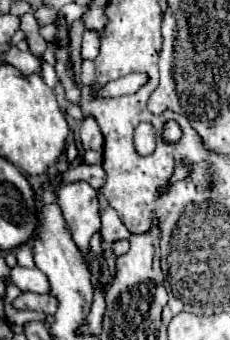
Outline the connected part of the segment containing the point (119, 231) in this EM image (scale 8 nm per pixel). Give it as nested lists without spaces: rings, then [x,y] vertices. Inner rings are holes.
[[[97,190],[100,207],[103,209],[101,214],[100,233],[104,241],[114,243],[118,239],[128,239],[130,231],[126,229],[126,225],[120,221],[120,217],[116,215],[116,211],[110,207],[106,198],[100,190]]]

